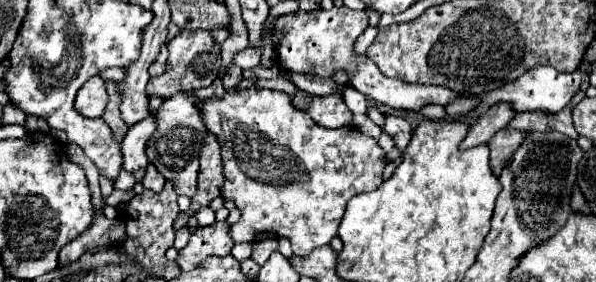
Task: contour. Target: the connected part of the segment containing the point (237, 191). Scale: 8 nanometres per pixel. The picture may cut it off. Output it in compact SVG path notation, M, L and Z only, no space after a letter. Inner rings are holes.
M249 87L243 91L227 91L221 99L197 101L203 111L203 123L221 143L223 159L223 199L233 199L241 211L241 219L229 229L233 243L255 243L259 239L287 237L293 245L293 253L307 257L313 249L329 245L337 235L339 221L345 213L345 205L351 197L375 191L383 183L383 167L387 165L385 151L373 137L367 137L355 127L325 129L319 127L307 113L293 109L291 95L271 89Z

